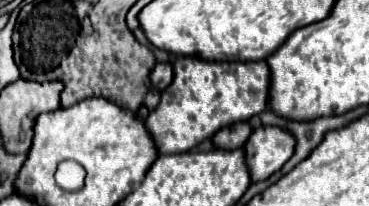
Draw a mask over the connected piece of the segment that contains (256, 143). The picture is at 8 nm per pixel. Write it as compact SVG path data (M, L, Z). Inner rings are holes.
M266 125L254 129L244 145L252 181L268 179L274 171L278 171L292 157L294 145L296 139L286 129Z

